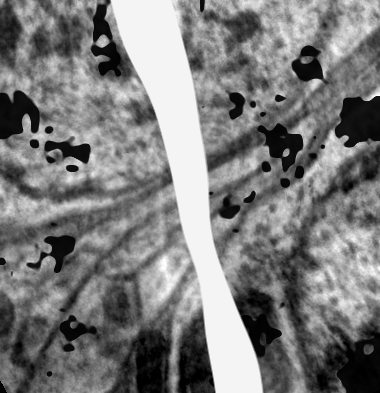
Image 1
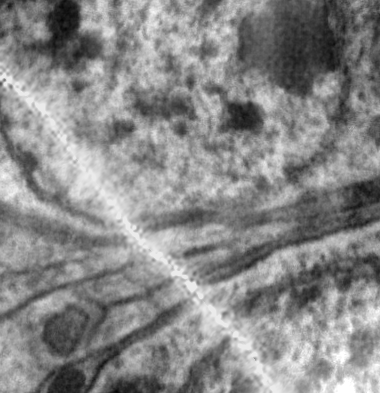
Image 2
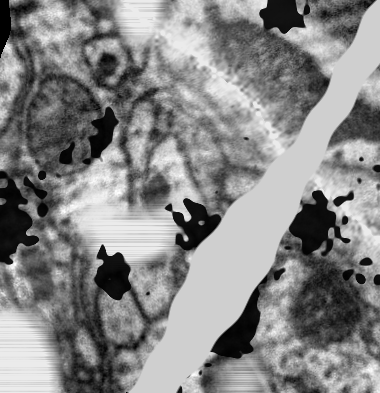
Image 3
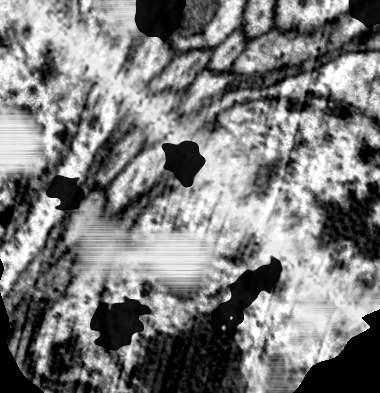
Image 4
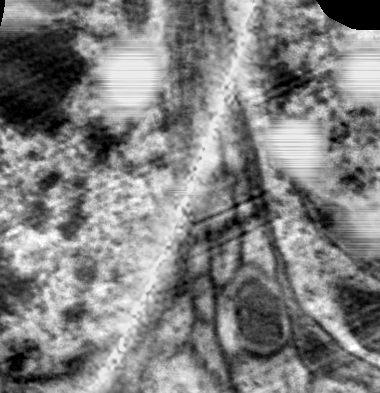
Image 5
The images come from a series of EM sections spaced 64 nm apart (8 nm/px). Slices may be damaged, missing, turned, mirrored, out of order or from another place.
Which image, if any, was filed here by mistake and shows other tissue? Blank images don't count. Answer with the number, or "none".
3

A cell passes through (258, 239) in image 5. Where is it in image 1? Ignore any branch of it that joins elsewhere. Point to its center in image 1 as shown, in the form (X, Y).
(159, 282)

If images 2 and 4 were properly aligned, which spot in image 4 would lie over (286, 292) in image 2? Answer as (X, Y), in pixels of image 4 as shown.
(41, 170)

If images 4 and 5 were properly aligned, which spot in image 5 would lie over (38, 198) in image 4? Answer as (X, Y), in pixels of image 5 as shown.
(268, 80)

